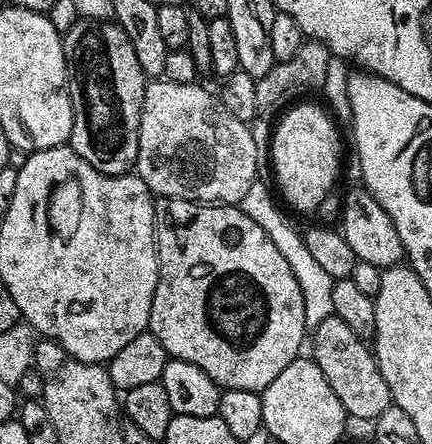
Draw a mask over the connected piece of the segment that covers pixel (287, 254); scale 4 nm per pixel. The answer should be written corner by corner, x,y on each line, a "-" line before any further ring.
255,179
252,187
248,187
240,207
244,211
244,215
248,215
248,219
252,219
252,223
264,227
264,235
268,235
268,239
272,239
272,243
276,243
280,255
284,255
284,259
288,259
288,267
292,267
292,275
296,275
296,283
300,283
300,291
304,295
304,315
307,326
319,325
321,321
328,319
333,314
332,287
335,278
330,277
328,271
324,271
313,261
312,255
309,254
308,247
302,238
302,233
290,226
289,219
278,210
279,202
276,200
272,189
271,193
262,179

